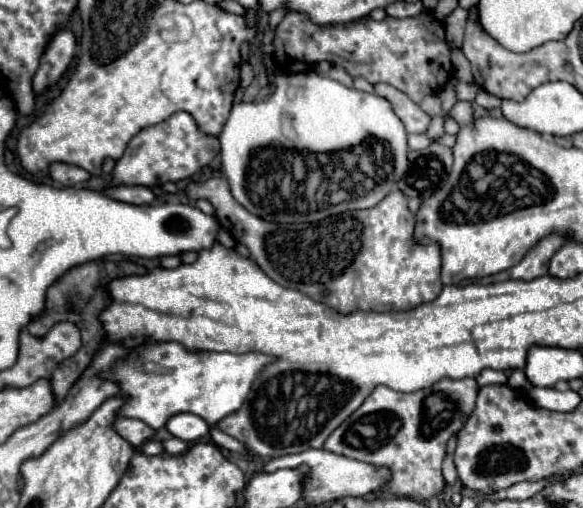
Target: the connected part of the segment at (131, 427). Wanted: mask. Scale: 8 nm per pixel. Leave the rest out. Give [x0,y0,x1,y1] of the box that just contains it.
[113,416,155,448]

